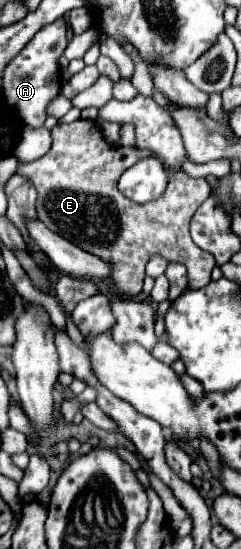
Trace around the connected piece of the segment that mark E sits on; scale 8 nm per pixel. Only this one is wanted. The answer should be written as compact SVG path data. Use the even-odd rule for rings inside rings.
M85 119L73 121L69 125L57 123L51 129L51 139L53 139L53 143L51 143L51 149L49 149L49 165L45 167L45 157L43 157L43 159L37 159L33 163L19 163L17 173L27 177L35 185L35 189L37 189L37 217L51 231L55 231L57 235L75 243L83 251L111 263L111 267L113 267L111 281L115 285L117 295L129 299L129 297L135 297L135 295L141 293L143 277L145 277L145 265L153 255L161 255L169 263L185 265L191 289L205 287L211 281L211 269L215 267L215 259L213 259L213 255L209 255L207 251L197 247L191 239L191 233L189 233L191 217L195 215L199 205L209 197L209 191L211 191L211 187L205 179L193 179L193 177L185 175L183 171L169 171L164 166L168 174L165 193L157 201L133 203L131 199L125 199L125 195L117 189L117 181L123 175L123 171L127 171L133 163L137 163L137 161L146 157L153 157L151 151L145 151L145 149L139 151L139 149L133 149L133 147L115 149L105 141L97 123L85 121Z

